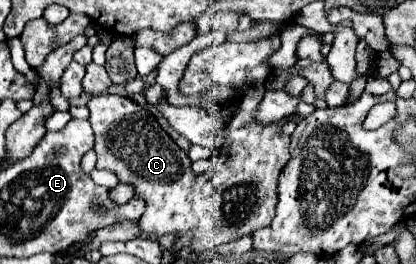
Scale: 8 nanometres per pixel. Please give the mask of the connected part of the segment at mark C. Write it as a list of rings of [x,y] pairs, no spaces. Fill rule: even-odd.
[[[119,94],[93,96],[87,108],[91,112],[89,122],[95,132],[93,150],[97,152],[97,168],[107,168],[115,172],[121,182],[135,184],[135,194],[147,202],[145,214],[141,216],[141,228],[147,234],[157,236],[195,228],[197,218],[191,210],[191,186],[195,174],[191,170],[191,160],[159,126],[155,116],[131,98]]]

